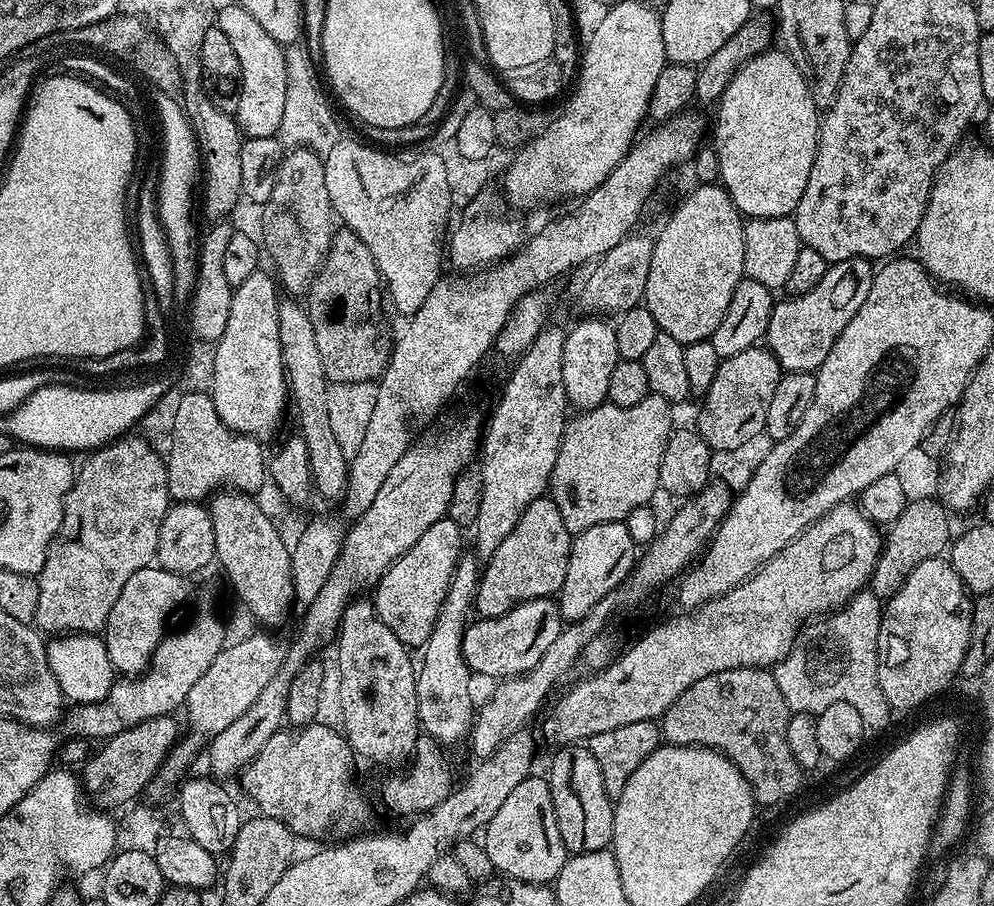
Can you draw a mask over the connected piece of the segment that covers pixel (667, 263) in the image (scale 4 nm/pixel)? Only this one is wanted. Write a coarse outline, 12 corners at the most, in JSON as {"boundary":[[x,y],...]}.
{"boundary":[[697,183],[655,237],[642,301],[712,339],[745,279],[745,217]]}

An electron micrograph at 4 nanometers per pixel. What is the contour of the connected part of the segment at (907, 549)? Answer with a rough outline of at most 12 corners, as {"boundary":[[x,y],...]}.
{"boundary":[[939,499],[909,500],[887,525],[871,592],[887,602],[954,536]]}

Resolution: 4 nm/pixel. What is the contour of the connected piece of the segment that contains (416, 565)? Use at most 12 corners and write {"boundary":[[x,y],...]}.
{"boundary":[[434,522],[388,567],[376,613],[406,646],[427,644],[462,555]]}

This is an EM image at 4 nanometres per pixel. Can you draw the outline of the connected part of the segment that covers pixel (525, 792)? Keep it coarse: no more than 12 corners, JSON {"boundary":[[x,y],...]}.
{"boundary":[[543,775],[482,829],[501,877],[551,885],[570,854]]}

